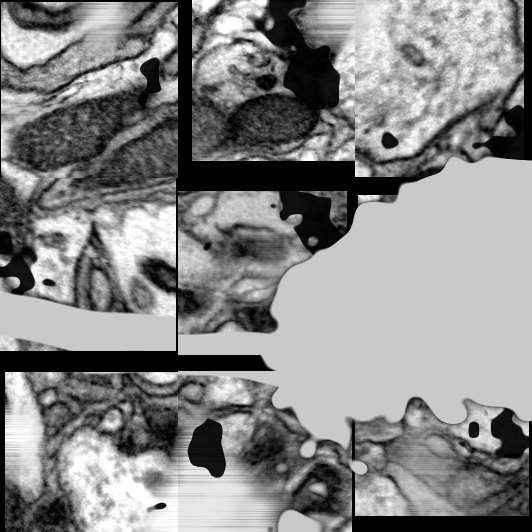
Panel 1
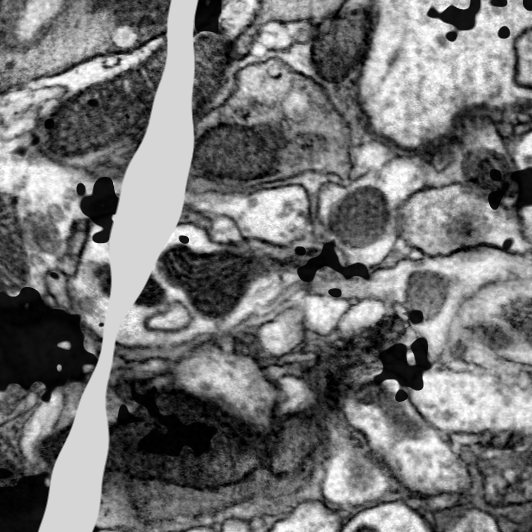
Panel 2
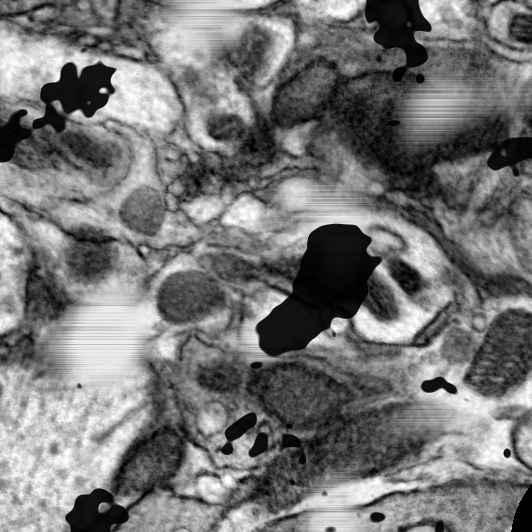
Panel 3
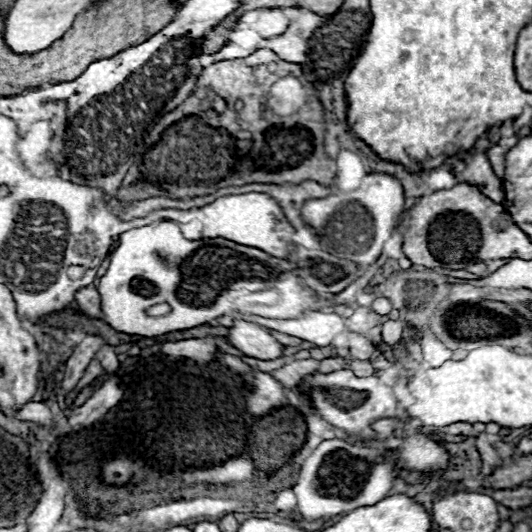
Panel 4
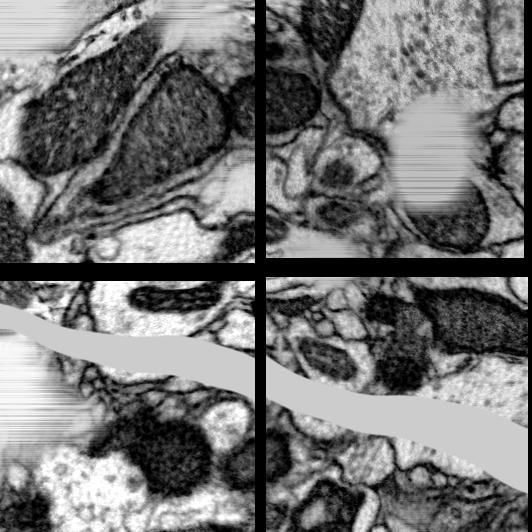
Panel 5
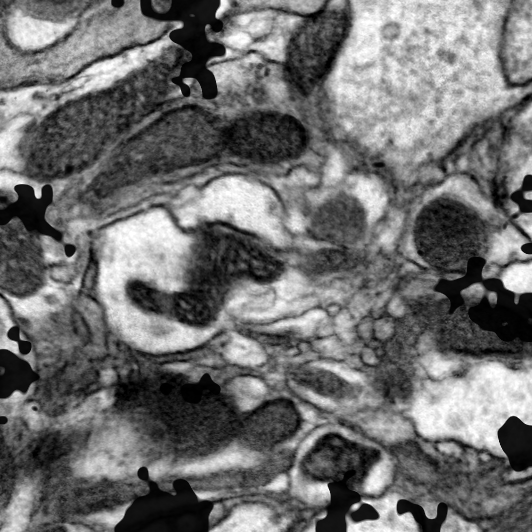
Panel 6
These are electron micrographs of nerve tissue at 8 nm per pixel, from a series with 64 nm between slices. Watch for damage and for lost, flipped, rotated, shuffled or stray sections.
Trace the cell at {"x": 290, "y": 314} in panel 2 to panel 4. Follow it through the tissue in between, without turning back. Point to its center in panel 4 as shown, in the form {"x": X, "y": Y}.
{"x": 253, "y": 340}

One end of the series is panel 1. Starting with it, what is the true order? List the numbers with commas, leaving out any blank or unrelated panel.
1, 5, 6, 4, 3, 2

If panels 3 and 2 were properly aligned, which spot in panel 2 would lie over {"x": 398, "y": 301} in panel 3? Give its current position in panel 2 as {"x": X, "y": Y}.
{"x": 162, "y": 269}

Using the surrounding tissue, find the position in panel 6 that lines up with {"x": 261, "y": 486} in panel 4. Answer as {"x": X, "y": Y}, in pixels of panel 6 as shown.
{"x": 252, "y": 471}

